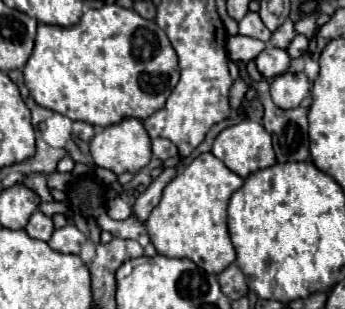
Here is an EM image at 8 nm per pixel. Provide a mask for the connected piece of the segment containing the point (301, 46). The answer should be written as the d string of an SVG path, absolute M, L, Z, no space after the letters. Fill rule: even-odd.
M297 34L297 36L293 38L293 42L289 44L287 52L289 52L289 56L291 56L291 58L299 58L303 52L307 52L307 46L309 46L309 40L307 40L307 36L303 36L303 34Z

